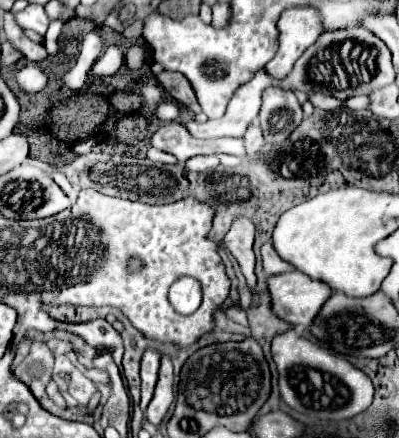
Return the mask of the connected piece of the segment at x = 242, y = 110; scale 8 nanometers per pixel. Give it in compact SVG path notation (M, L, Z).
M261 69L249 83L239 87L227 107L227 113L223 115L223 123L213 121L211 125L215 137L243 137L247 125L259 115L263 89L271 87L271 83L271 75Z

